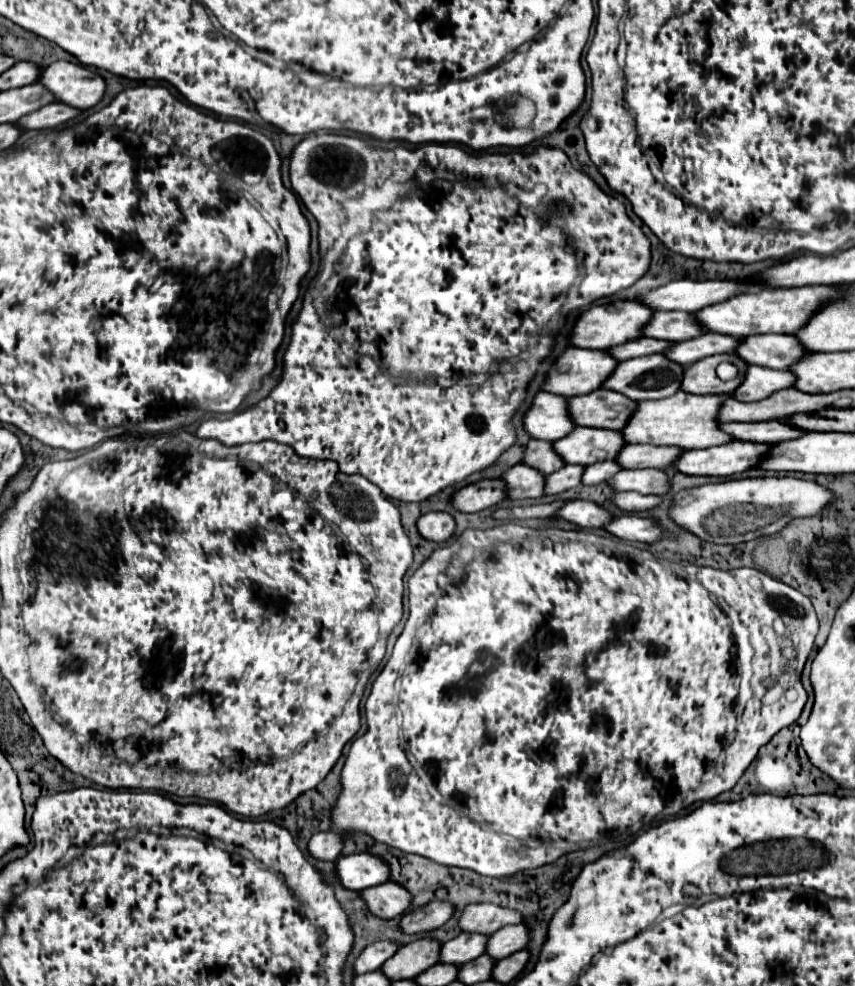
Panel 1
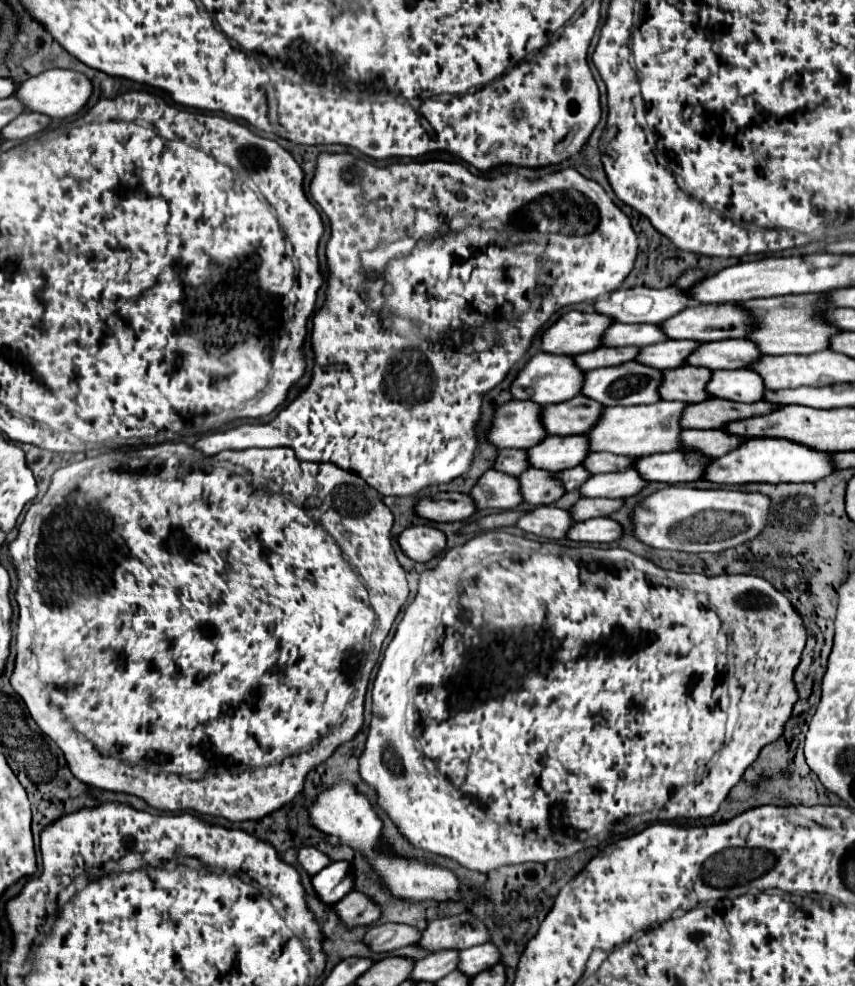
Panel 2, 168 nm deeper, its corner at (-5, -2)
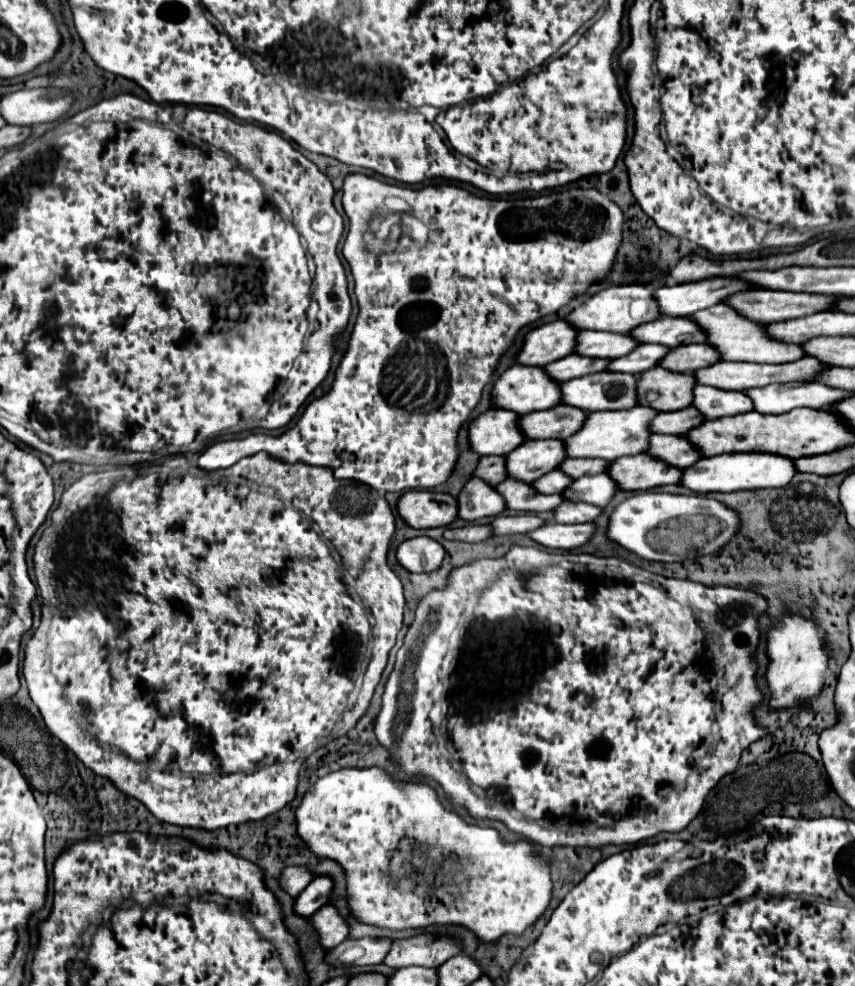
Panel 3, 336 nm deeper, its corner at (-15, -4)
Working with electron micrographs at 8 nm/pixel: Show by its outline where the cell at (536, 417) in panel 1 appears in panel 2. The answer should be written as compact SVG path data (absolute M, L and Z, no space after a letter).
M510 401L502 405L488 433L488 439L498 449L530 449L544 437L548 437L548 431L542 423L542 405L534 401Z

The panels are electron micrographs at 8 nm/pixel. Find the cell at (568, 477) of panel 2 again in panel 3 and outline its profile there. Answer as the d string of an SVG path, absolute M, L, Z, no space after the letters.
M552 471L536 481L532 481L532 489L538 489L538 493L544 493L544 495L552 495L552 493L562 493L568 485L572 483L572 479L560 471Z

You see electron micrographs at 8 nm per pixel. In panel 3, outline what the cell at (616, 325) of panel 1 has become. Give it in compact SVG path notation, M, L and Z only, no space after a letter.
M558 319L552 323L544 323L524 335L524 345L516 355L516 363L530 367L544 367L552 361L558 361L566 355L574 353L576 345L576 329L568 325L568 321Z

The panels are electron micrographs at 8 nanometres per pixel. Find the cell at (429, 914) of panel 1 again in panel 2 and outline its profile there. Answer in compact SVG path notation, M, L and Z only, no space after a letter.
M384 923L384 925L376 925L372 929L368 929L364 941L374 949L374 951L394 951L406 945L414 945L418 943L418 939L422 937L422 931L412 927L412 925L404 925L404 923Z

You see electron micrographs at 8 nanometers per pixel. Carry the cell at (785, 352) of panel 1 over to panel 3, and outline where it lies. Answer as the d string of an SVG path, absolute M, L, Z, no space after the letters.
M706 343L674 347L658 361L660 367L672 373L694 373L696 369L714 363L716 363L716 349L708 349Z

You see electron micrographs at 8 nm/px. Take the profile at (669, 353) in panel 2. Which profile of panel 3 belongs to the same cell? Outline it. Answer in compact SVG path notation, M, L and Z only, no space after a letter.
M640 345L636 349L632 349L628 355L612 359L606 367L606 371L612 373L642 373L644 369L652 369L656 367L656 361L660 361L660 357L664 357L664 353L668 353L668 347L664 345Z

